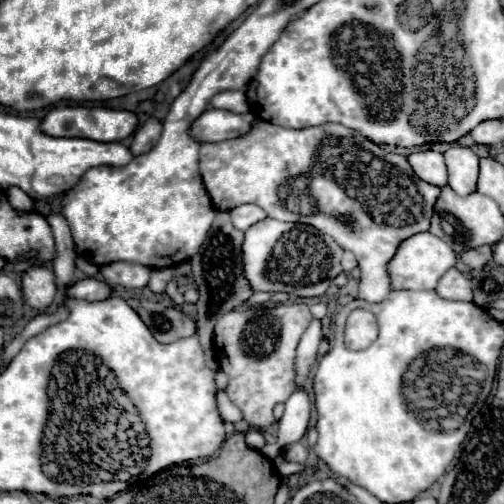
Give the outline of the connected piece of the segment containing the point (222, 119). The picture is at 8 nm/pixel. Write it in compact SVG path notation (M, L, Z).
M208 109L204 111L190 127L192 139L198 143L214 143L214 141L226 141L238 135L244 135L250 131L250 123L254 121L252 113L232 113L232 111L220 111L220 109Z

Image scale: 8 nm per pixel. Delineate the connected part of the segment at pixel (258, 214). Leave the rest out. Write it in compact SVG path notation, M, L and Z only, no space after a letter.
M240 205L230 211L230 217L234 227L238 227L240 231L246 231L250 225L266 219L266 213L258 205Z

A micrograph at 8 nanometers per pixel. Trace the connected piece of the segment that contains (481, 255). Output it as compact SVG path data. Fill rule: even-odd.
M482 245L476 249L468 249L460 253L460 259L470 267L470 269L482 269L488 259L492 259L492 247L490 245Z

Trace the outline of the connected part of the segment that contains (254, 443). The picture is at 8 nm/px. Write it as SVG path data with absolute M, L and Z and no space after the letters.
M250 429L250 431L246 433L246 443L248 443L248 447L252 447L252 449L260 451L260 449L266 445L264 433L262 433L262 431L258 431L258 429Z

